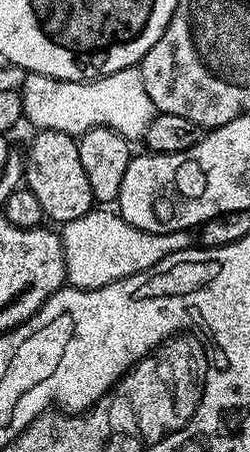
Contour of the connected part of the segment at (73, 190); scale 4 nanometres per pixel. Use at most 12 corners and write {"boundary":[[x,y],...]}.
{"boundary":[[40,130],[23,180],[44,219],[77,220],[95,197],[78,141]]}

